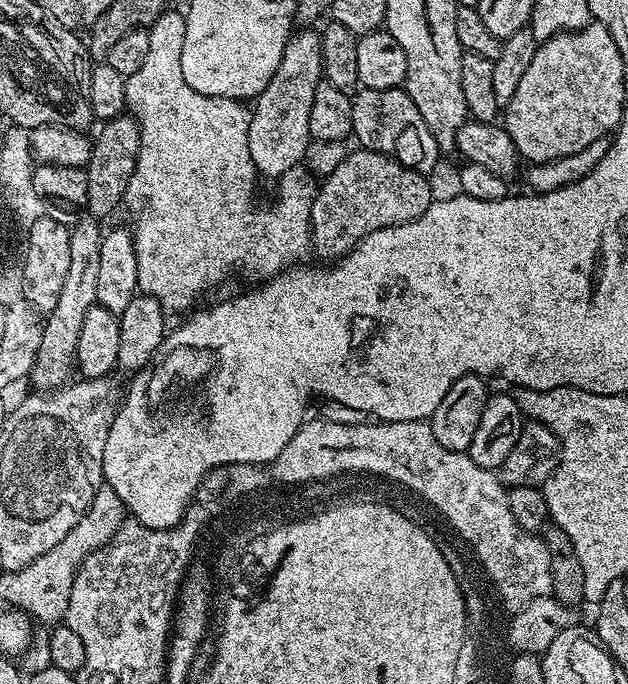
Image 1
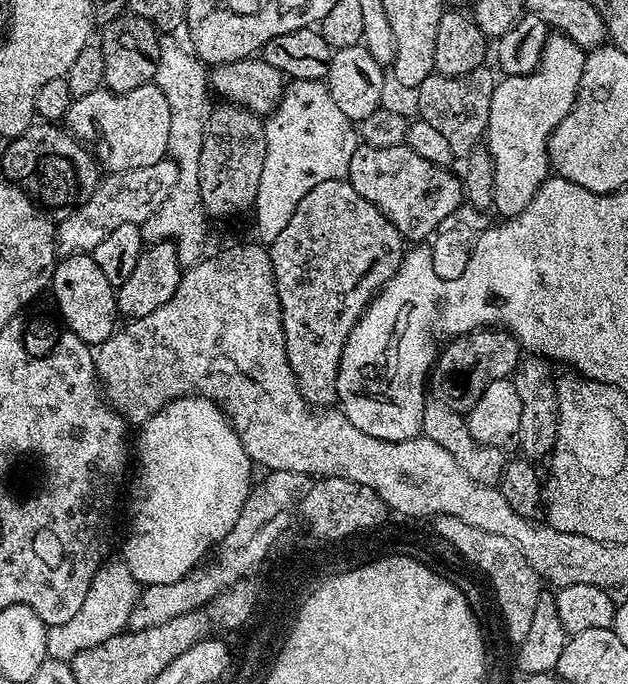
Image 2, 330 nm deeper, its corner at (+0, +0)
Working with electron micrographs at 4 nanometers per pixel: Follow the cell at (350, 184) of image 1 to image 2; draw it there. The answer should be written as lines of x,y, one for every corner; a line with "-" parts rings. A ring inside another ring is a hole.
347,178
318,182
294,210
282,234
270,246
272,269
280,299
280,317
284,323
284,341
288,364
296,375
300,393
312,406
332,406
337,403
336,379
342,350
348,336
367,310
380,287
400,269
406,251
406,241
400,231
377,210

